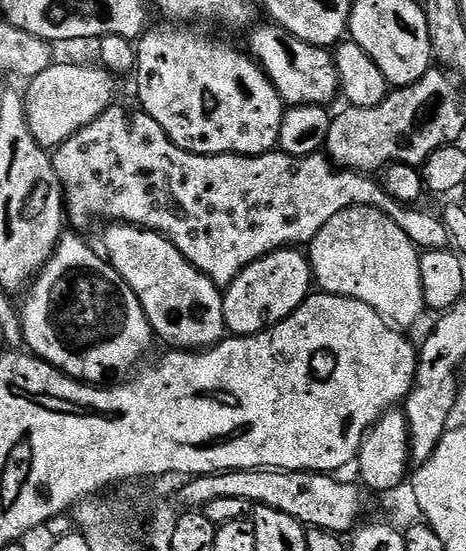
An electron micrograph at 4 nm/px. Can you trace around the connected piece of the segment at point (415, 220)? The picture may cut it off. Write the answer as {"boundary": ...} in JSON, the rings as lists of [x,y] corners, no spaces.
{"boundary":[[[111,106],[104,114],[100,114],[100,118],[88,122],[88,126],[84,126],[76,134],[72,134],[72,138],[65,140],[59,148],[53,149],[54,169],[58,175],[58,181],[62,183],[64,208],[68,213],[69,223],[71,220],[76,227],[82,228],[93,216],[99,216],[100,219],[106,220],[105,222],[133,224],[139,228],[146,228],[150,232],[159,232],[161,236],[167,236],[173,242],[176,250],[180,250],[180,254],[184,254],[184,258],[188,258],[188,262],[192,266],[196,266],[196,270],[203,272],[213,284],[218,285],[223,290],[229,288],[230,283],[252,262],[256,262],[273,252],[278,252],[281,248],[309,246],[316,238],[316,234],[320,234],[320,230],[324,230],[324,226],[331,218],[336,218],[336,214],[340,214],[340,210],[348,210],[349,208],[380,210],[388,218],[392,218],[392,222],[396,222],[396,226],[400,226],[400,230],[404,230],[404,234],[408,234],[408,238],[420,250],[440,250],[450,244],[450,235],[444,226],[441,215],[434,213],[433,216],[432,213],[425,212],[422,206],[407,206],[396,202],[396,198],[389,196],[373,175],[339,170],[330,163],[325,155],[289,156],[287,152],[281,150],[265,152],[259,156],[201,156],[200,154],[192,154],[180,150],[180,146],[173,144],[168,138],[168,134],[164,134],[160,122],[156,122],[148,113],[141,110],[129,112],[126,108],[118,107]]]}

